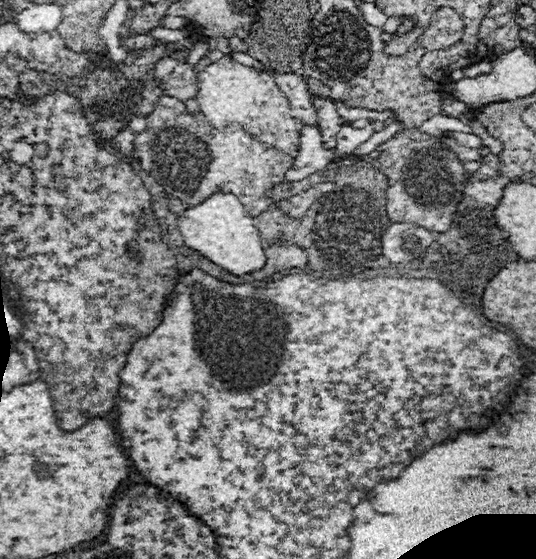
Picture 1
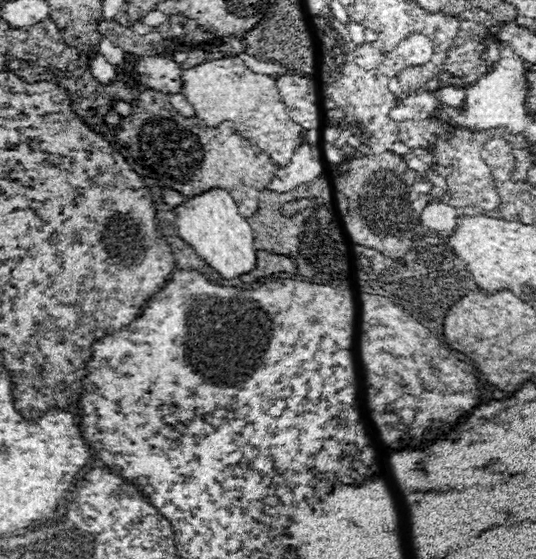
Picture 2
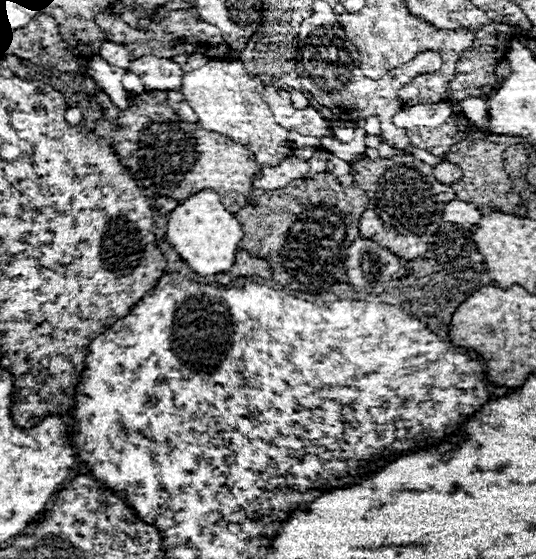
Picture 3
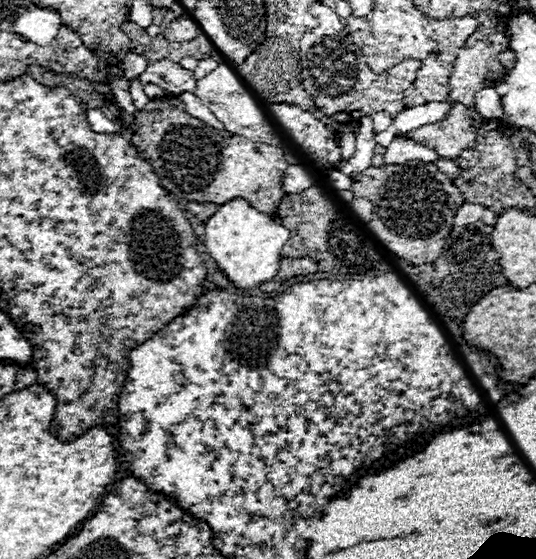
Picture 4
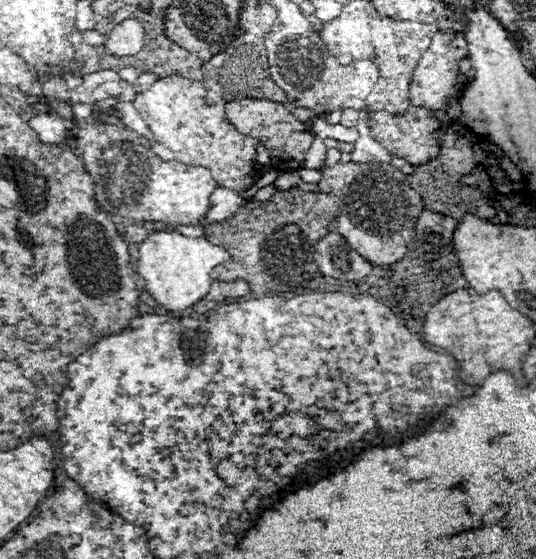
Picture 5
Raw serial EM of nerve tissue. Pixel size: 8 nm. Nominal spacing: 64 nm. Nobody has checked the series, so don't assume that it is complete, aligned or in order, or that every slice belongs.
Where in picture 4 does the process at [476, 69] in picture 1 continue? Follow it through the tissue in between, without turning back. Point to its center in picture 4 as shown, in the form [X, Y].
[488, 102]

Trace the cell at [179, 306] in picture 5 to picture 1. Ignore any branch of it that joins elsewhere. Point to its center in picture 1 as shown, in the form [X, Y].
[219, 229]

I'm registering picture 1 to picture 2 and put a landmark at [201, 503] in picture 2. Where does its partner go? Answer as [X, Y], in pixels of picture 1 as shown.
[240, 503]

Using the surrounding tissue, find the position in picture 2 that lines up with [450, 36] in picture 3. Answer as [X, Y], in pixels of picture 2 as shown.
[438, 25]

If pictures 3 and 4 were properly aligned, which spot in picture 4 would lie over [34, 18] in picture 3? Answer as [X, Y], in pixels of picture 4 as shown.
[61, 28]

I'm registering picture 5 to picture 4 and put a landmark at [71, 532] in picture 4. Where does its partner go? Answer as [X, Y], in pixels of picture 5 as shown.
[12, 536]

